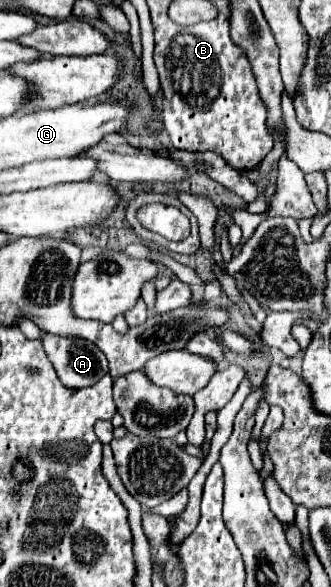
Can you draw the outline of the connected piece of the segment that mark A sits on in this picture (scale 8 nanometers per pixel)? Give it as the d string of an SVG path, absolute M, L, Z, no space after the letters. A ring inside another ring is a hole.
M43 331L41 343L61 383L71 389L95 385L109 371L105 353L91 341L81 337L57 337Z

